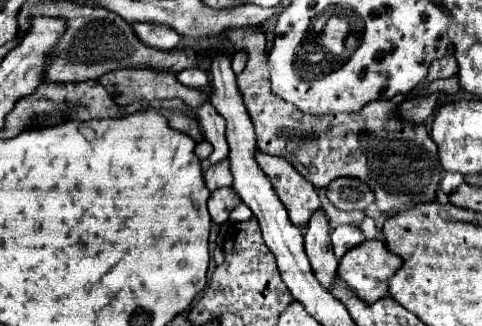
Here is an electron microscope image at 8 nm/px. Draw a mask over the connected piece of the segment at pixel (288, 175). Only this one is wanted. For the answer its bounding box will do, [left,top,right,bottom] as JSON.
[257,152,321,228]

